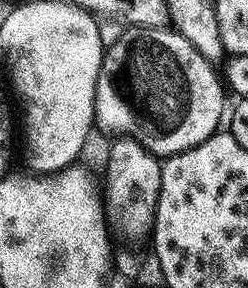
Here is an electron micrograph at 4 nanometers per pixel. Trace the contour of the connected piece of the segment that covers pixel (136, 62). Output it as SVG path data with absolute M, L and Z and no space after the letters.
M127 25L123 29L122 35L105 47L102 56L100 72L94 89L94 126L97 129L107 130L110 136L134 138L151 154L159 156L169 156L171 154L179 154L185 150L192 150L204 140L208 140L219 129L218 121L222 118L222 88L224 90L224 84L220 79L219 71L217 74L214 70L217 69L212 63L204 56L200 56L200 52L196 52L196 48L192 48L190 41L184 35L179 34L177 30L173 28L162 29L160 27Z

